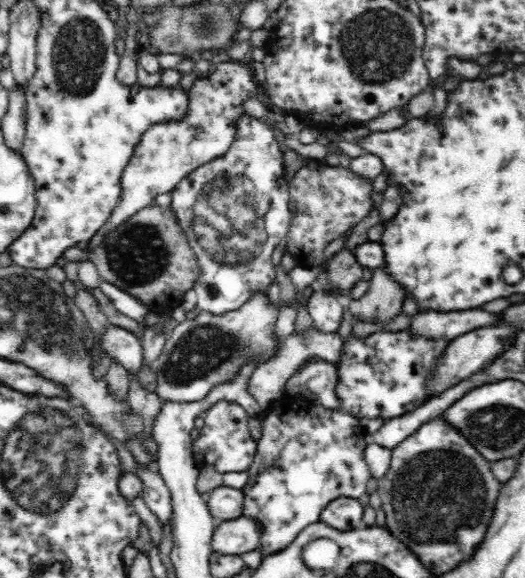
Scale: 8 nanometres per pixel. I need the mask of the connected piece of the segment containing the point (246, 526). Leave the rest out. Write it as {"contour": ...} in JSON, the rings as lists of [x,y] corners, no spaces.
{"contour":[[[240,516],[217,522],[212,536],[212,551],[224,555],[242,555],[258,548],[260,525],[257,520]]]}

